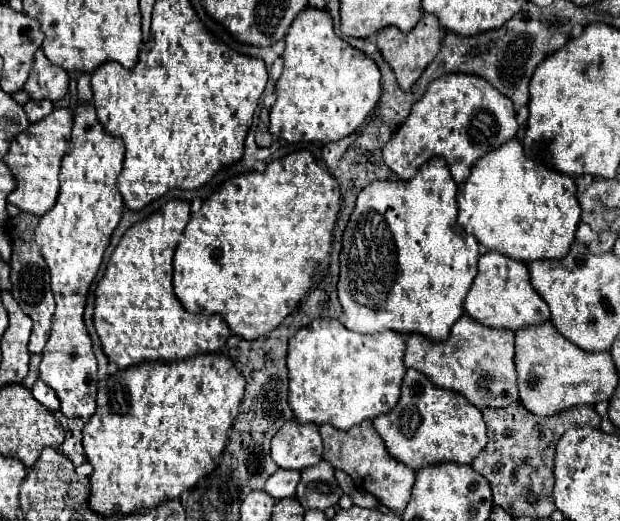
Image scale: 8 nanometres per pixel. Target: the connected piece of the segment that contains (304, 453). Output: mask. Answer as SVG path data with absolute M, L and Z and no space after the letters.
M286 421L272 439L272 459L282 469L302 471L322 461L322 439L318 425Z

